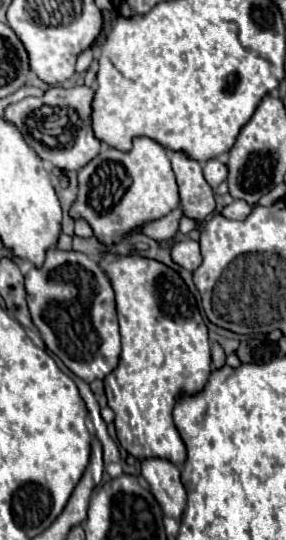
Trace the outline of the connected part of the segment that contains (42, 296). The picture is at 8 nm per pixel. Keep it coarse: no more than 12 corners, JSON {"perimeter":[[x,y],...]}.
{"perimeter":[[50,248],[24,280],[44,344],[78,378],[118,366],[110,280]]}

